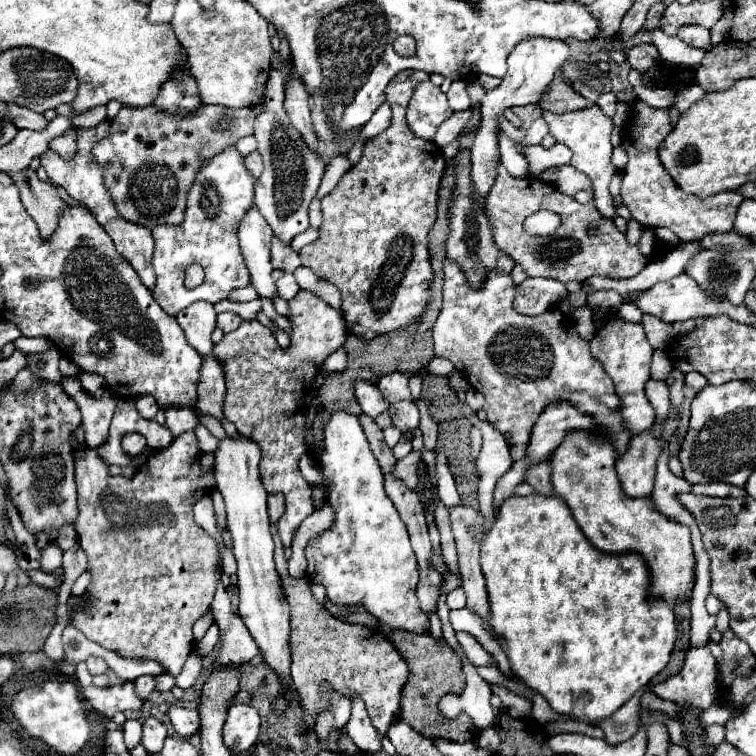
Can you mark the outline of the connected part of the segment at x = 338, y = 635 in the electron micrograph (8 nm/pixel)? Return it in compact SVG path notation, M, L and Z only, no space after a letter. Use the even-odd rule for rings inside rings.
M275 524L271 526L273 542L275 542L275 566L279 576L283 578L287 600L291 606L291 678L295 690L299 692L301 702L305 702L307 712L317 718L321 710L317 686L321 682L331 682L333 688L345 698L351 694L361 696L371 716L373 726L379 734L387 734L387 728L399 720L399 696L403 682L409 676L409 668L393 644L383 638L383 634L375 628L365 628L359 624L347 624L327 610L323 610L307 584L305 578L295 580L287 572L287 558L283 554L283 544L277 536Z

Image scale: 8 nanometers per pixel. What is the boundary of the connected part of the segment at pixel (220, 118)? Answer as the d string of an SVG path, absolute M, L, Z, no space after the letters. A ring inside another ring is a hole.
M123 106L121 112L111 120L111 138L99 142L93 148L93 152L95 160L103 166L105 186L111 192L119 214L125 220L143 224L147 228L153 228L157 224L181 224L187 190L193 184L195 172L203 164L203 160L213 158L217 152L235 144L239 138L251 136L253 122L255 122L253 108L233 110L225 106L203 106L199 108L199 112L191 112L185 118L177 118L169 114L165 116L161 110L155 110L153 106L147 108Z

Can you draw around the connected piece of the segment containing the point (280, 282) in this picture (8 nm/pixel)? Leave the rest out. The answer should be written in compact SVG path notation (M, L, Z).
M285 273L281 278L279 278L276 281L276 286L279 297L285 299L286 301L294 298L300 290L295 277L291 273Z

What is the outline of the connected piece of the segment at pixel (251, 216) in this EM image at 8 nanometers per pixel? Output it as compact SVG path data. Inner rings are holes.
M253 204L247 210L247 216L243 216L243 220L239 222L237 238L239 238L245 264L251 274L251 286L259 292L259 296L265 296L265 298L271 298L277 294L273 268L269 264L271 234L273 232L269 224L263 220L261 212Z

